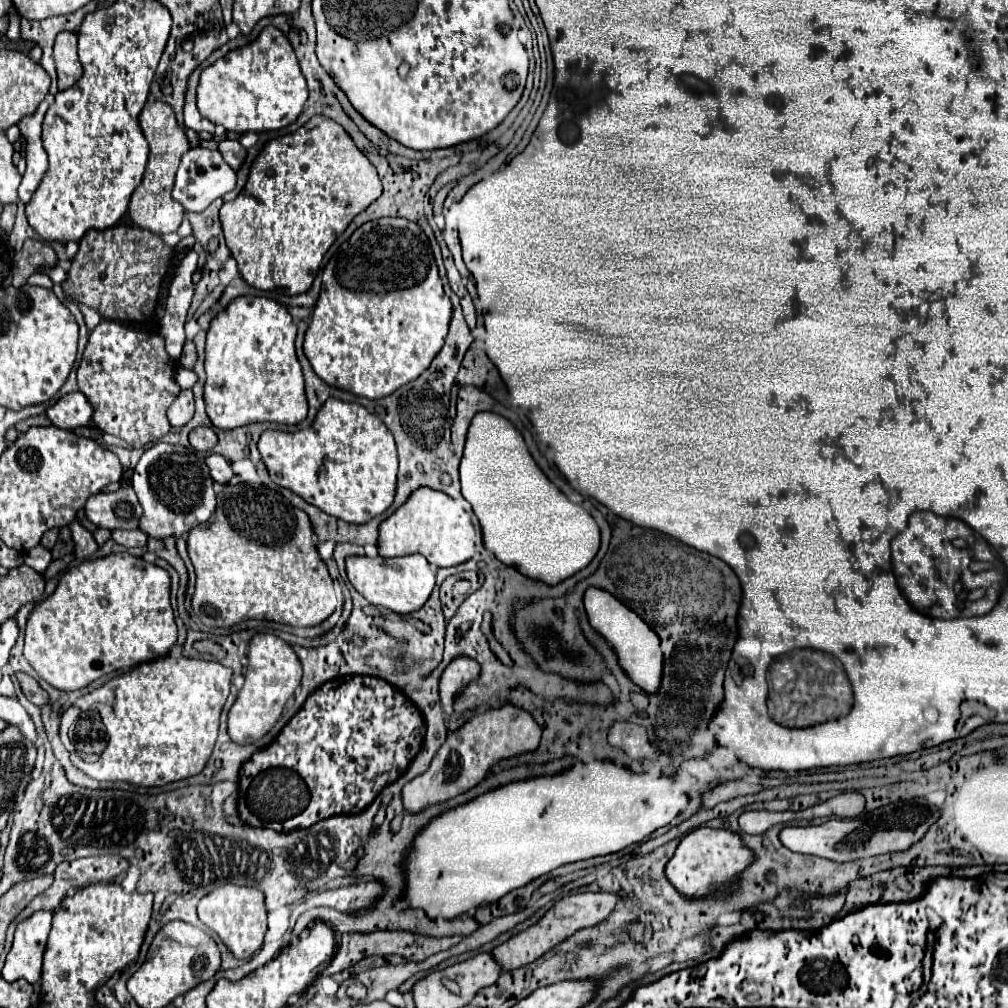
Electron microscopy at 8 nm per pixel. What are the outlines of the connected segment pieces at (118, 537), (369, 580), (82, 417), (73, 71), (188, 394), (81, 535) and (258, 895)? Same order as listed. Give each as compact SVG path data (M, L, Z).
M114 530L112 540L126 546L126 548L142 548L148 542L148 536L140 530Z
M410 554L402 558L350 556L346 558L346 574L356 592L360 592L370 604L388 608L396 614L420 610L434 590L434 570L422 554Z
M70 392L62 396L52 408L46 410L50 422L64 430L76 430L80 426L88 426L92 422L92 406L80 392Z
M60 32L54 44L54 60L58 70L58 90L74 86L82 78L82 64L78 60L76 32Z
M182 390L178 398L168 408L168 420L172 426L184 426L194 416L194 394L192 390Z
M78 520L70 524L70 530L72 530L72 538L76 544L76 556L78 558L88 558L98 550L98 544L92 538L92 534Z
M224 884L212 894L204 896L198 904L198 918L204 926L208 926L218 938L224 942L224 946L236 956L236 958L252 958L264 944L266 936L266 906L264 906L264 894L256 888L246 886L230 886Z

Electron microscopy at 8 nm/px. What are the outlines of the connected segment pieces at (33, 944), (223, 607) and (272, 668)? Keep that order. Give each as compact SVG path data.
M34 912L30 918L22 920L14 932L14 944L6 956L2 976L8 982L20 978L36 984L42 972L42 956L52 924L50 912Z
M248 484L224 486L224 490L218 494L218 508L216 508L216 514L212 516L212 524L204 524L204 526L190 530L188 554L190 554L190 560L196 570L196 592L192 598L192 608L194 608L194 614L200 618L200 622L210 628L230 628L242 620L272 620L272 622L280 622L280 624L288 624L288 626L310 628L310 626L322 624L336 610L336 594L334 594L332 578L316 550L314 532L312 532L308 516L300 508L294 508L288 500L284 500L276 490L270 490L268 486L248 486Z
M256 634L250 642L248 668L244 674L246 682L238 692L238 698L228 714L228 734L236 744L248 744L248 740L264 738L272 726L278 722L286 700L300 686L302 664L296 652L278 636Z

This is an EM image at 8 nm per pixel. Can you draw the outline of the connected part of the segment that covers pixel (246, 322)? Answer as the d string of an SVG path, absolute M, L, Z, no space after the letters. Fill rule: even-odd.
M240 296L220 312L208 330L206 338L206 412L214 428L234 430L254 422L276 422L276 424L300 424L306 420L308 402L304 394L304 376L294 350L296 324L290 312L262 296Z

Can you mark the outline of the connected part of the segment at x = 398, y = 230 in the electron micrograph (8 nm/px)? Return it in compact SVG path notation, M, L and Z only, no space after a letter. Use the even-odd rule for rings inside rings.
M404 218L362 224L322 270L322 292L304 338L304 354L314 372L334 388L364 398L384 398L418 378L444 346L452 302L444 294L430 242L422 228Z

